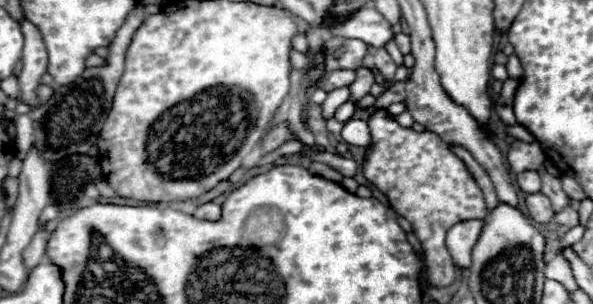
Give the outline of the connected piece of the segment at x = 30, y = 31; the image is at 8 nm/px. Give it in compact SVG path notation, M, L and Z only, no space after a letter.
M28 19L20 21L24 33L24 51L22 51L22 73L18 77L20 93L26 103L38 107L40 101L36 97L36 87L40 85L40 77L46 73L48 53L42 39L42 33Z

